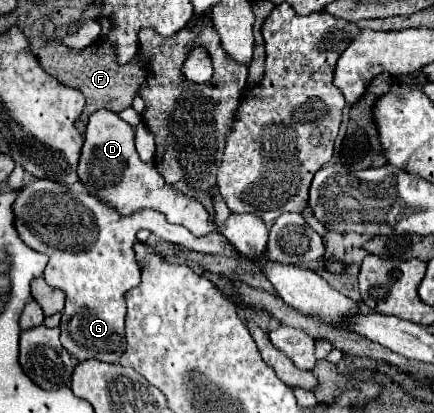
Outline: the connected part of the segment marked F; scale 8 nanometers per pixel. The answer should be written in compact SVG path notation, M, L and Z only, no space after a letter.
M41 37L29 39L31 47L41 63L41 67L49 73L49 75L57 75L61 83L79 89L85 99L87 105L83 109L83 113L79 115L79 119L75 121L75 127L85 133L85 125L91 113L95 113L97 109L109 109L113 113L121 113L123 109L131 107L133 97L137 95L137 85L141 85L141 81L145 81L145 71L141 69L141 65L137 65L137 59L133 59L133 63L129 65L117 65L115 57L113 57L113 47L105 41L97 41L97 47L85 47L83 51L73 51L65 45L59 43L43 43Z

